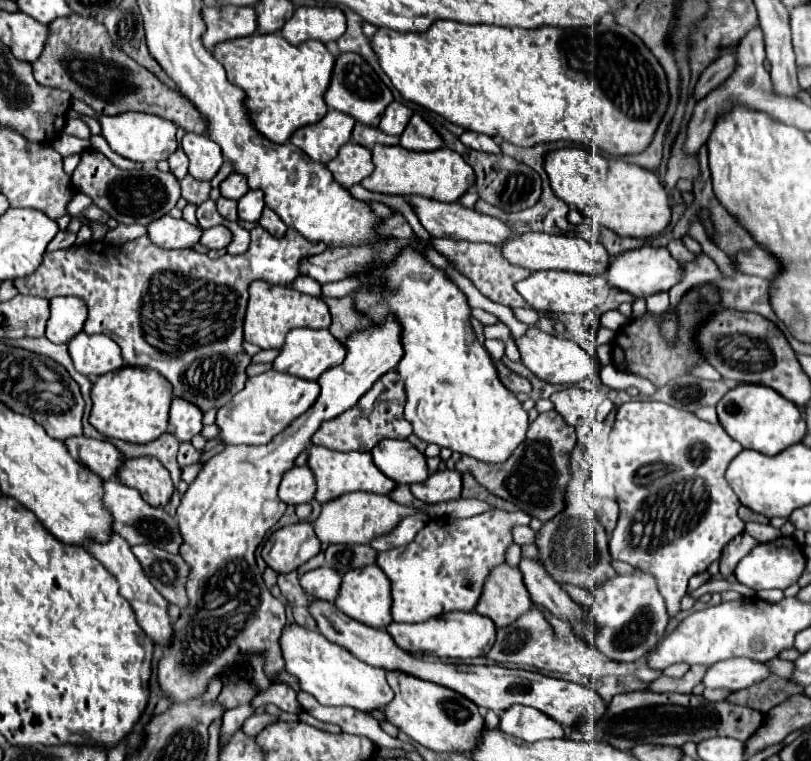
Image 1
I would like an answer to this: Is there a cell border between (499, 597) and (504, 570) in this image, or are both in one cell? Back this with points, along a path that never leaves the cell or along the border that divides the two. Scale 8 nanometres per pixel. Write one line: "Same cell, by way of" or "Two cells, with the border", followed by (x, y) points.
Same cell, by way of (503, 602)

